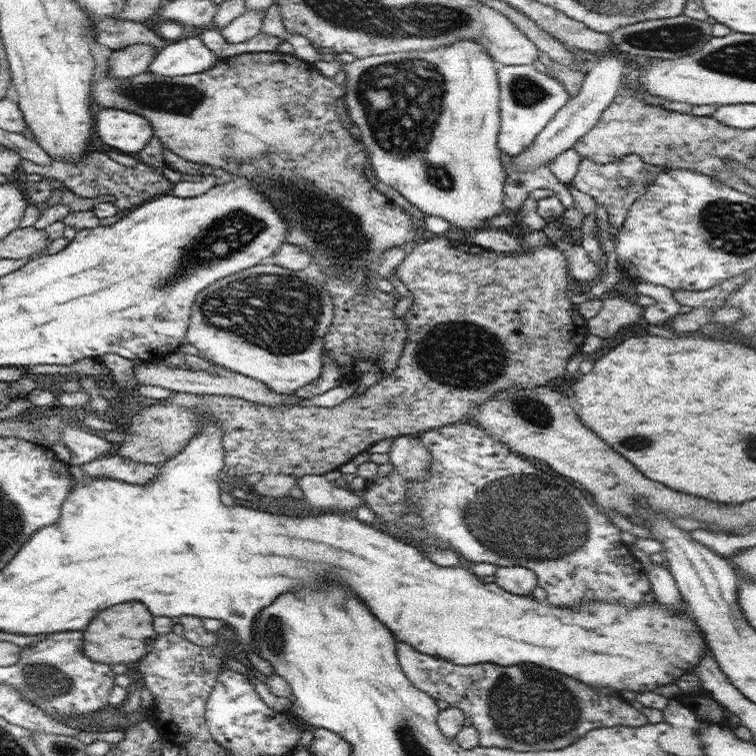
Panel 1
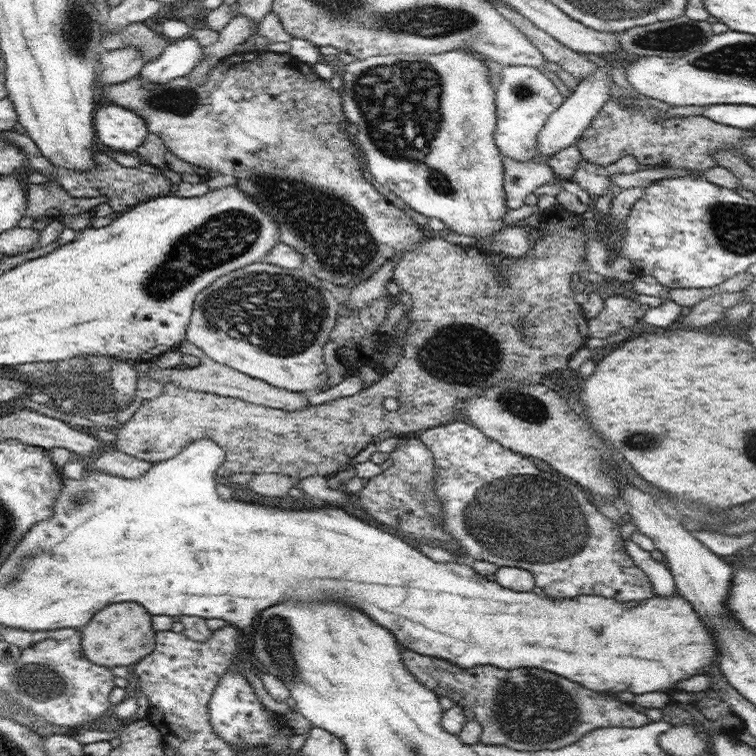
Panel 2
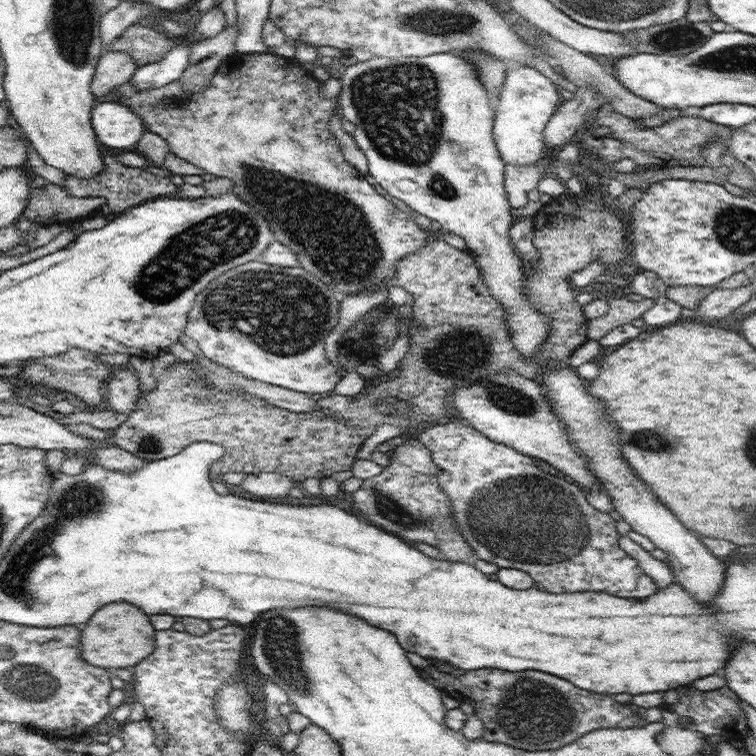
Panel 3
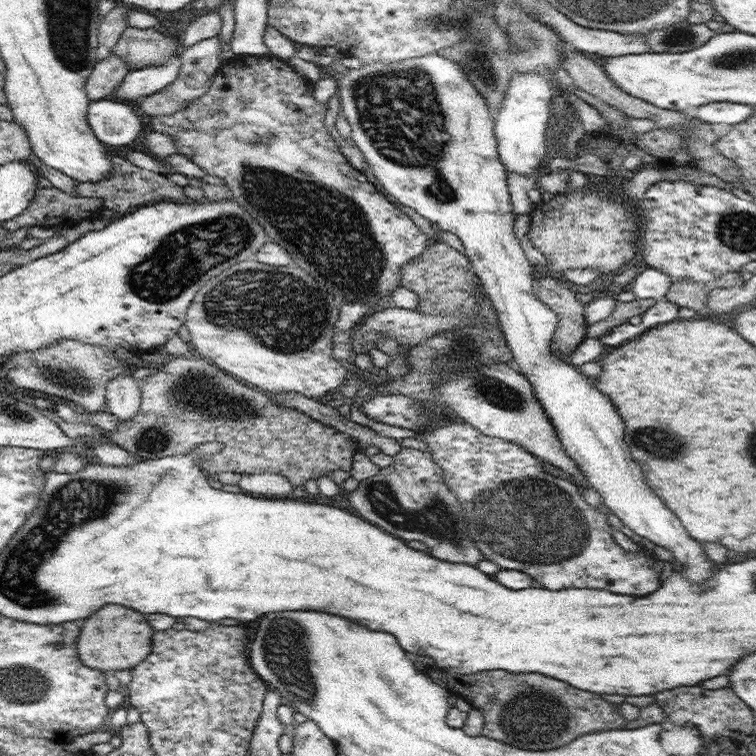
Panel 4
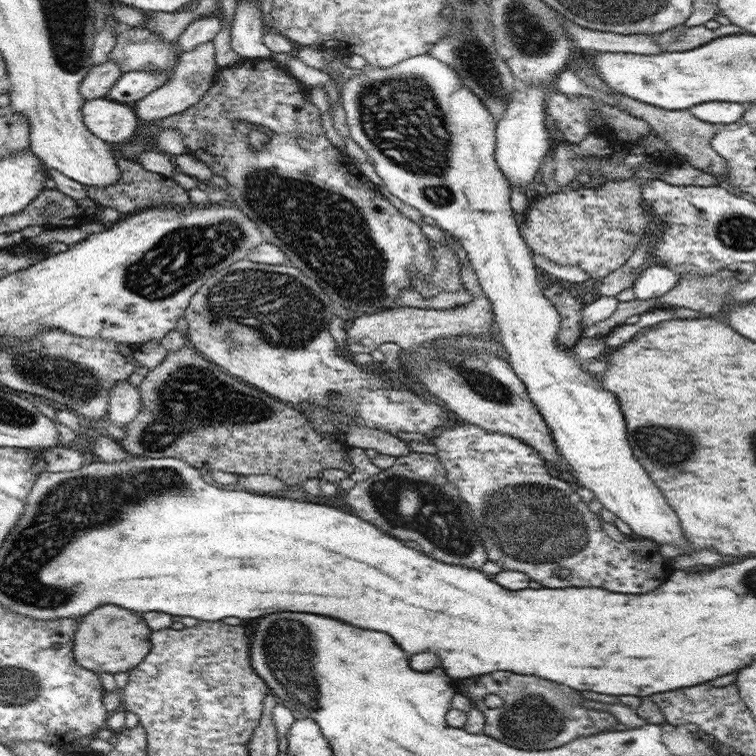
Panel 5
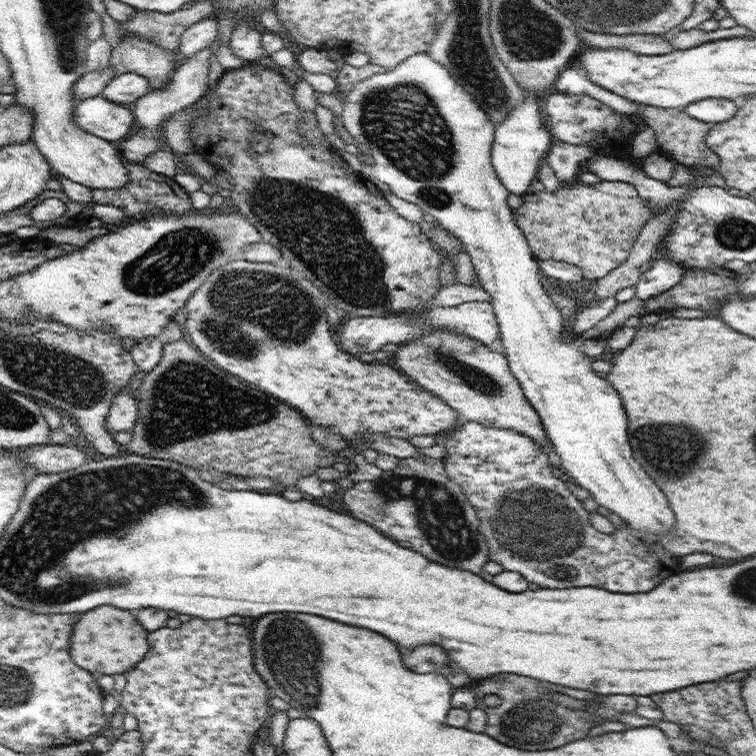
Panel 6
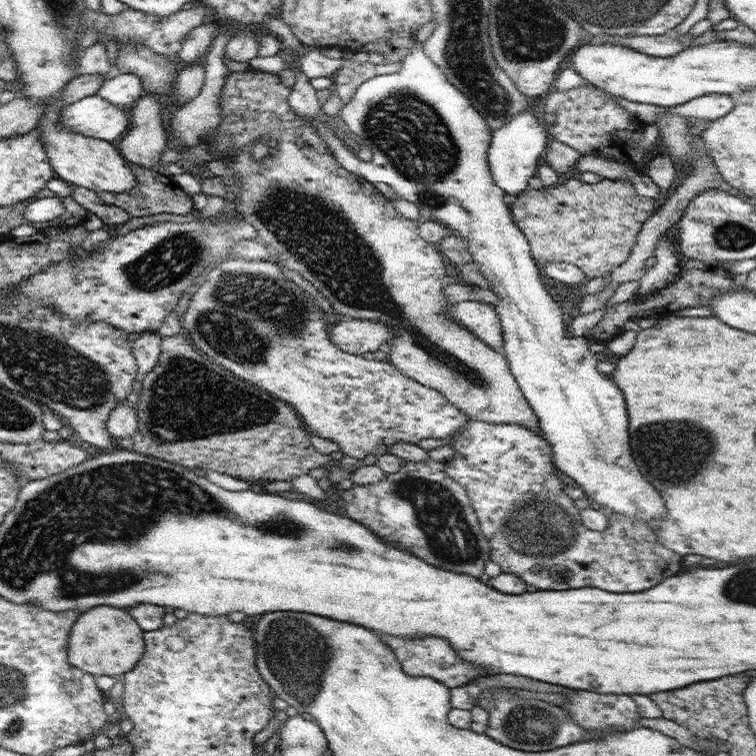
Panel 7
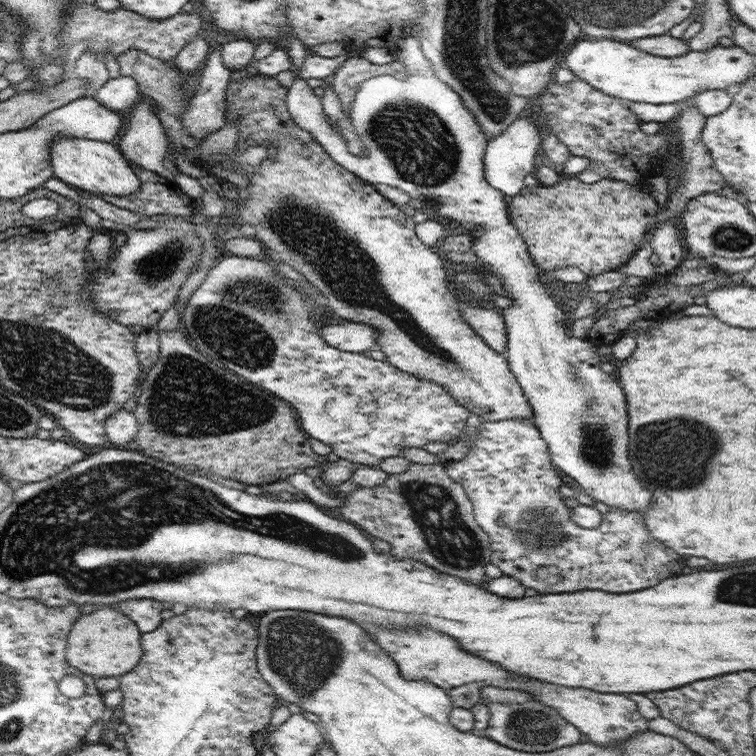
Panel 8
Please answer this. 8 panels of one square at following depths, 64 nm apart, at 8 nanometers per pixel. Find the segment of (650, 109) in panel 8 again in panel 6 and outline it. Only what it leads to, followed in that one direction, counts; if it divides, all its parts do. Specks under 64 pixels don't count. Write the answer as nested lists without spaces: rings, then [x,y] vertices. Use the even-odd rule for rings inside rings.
[[[569,68],[564,70],[558,79],[556,79],[556,89],[561,93],[569,94],[589,94],[592,98],[607,104],[610,108],[613,108],[616,112],[620,114],[639,114],[639,106],[634,101],[630,101],[615,92],[610,92],[604,90],[590,82],[585,74],[582,74],[580,69]],[[705,98],[682,109],[692,118],[711,124],[732,120],[738,112],[738,102],[727,98]]]

